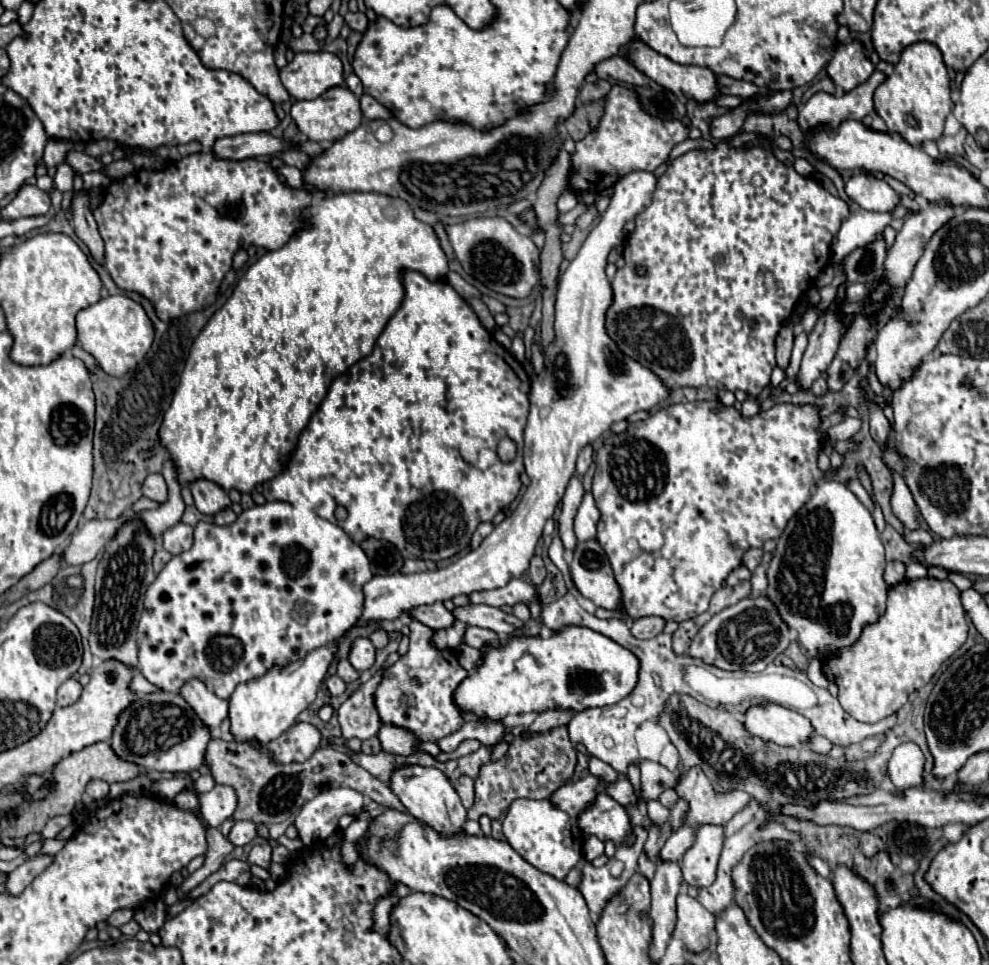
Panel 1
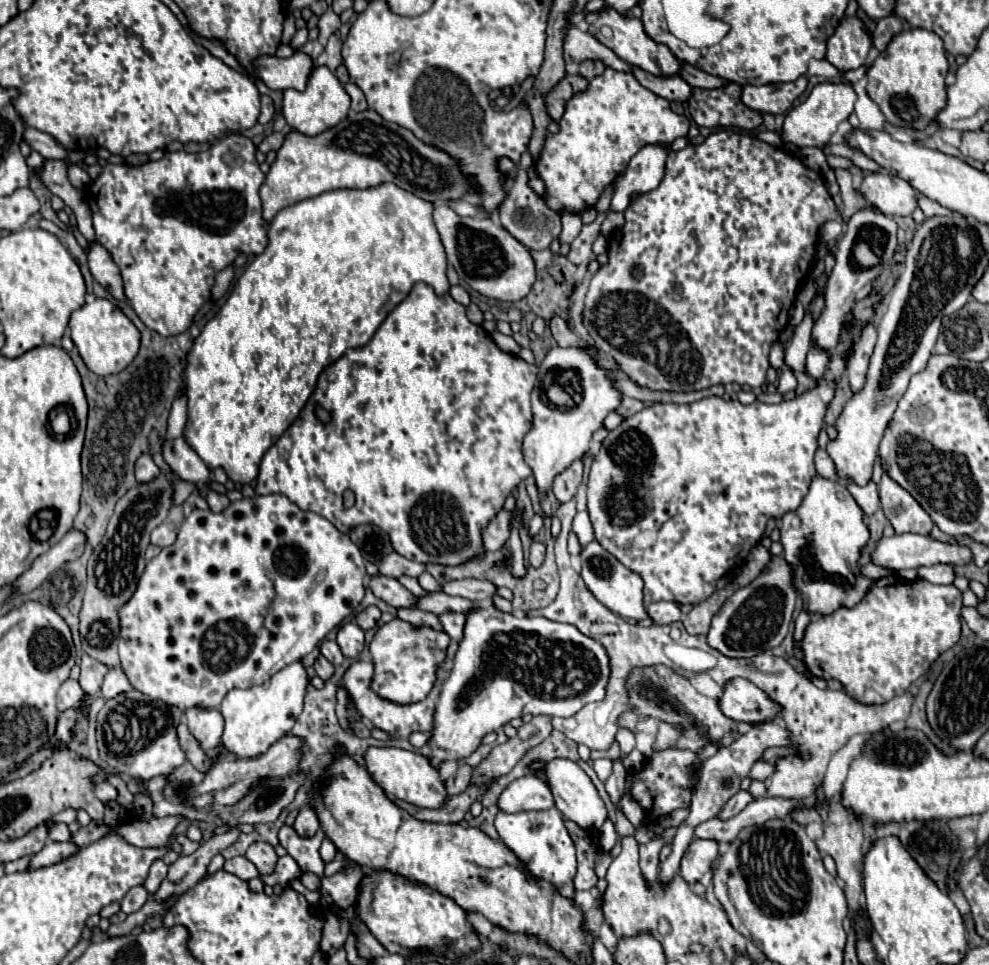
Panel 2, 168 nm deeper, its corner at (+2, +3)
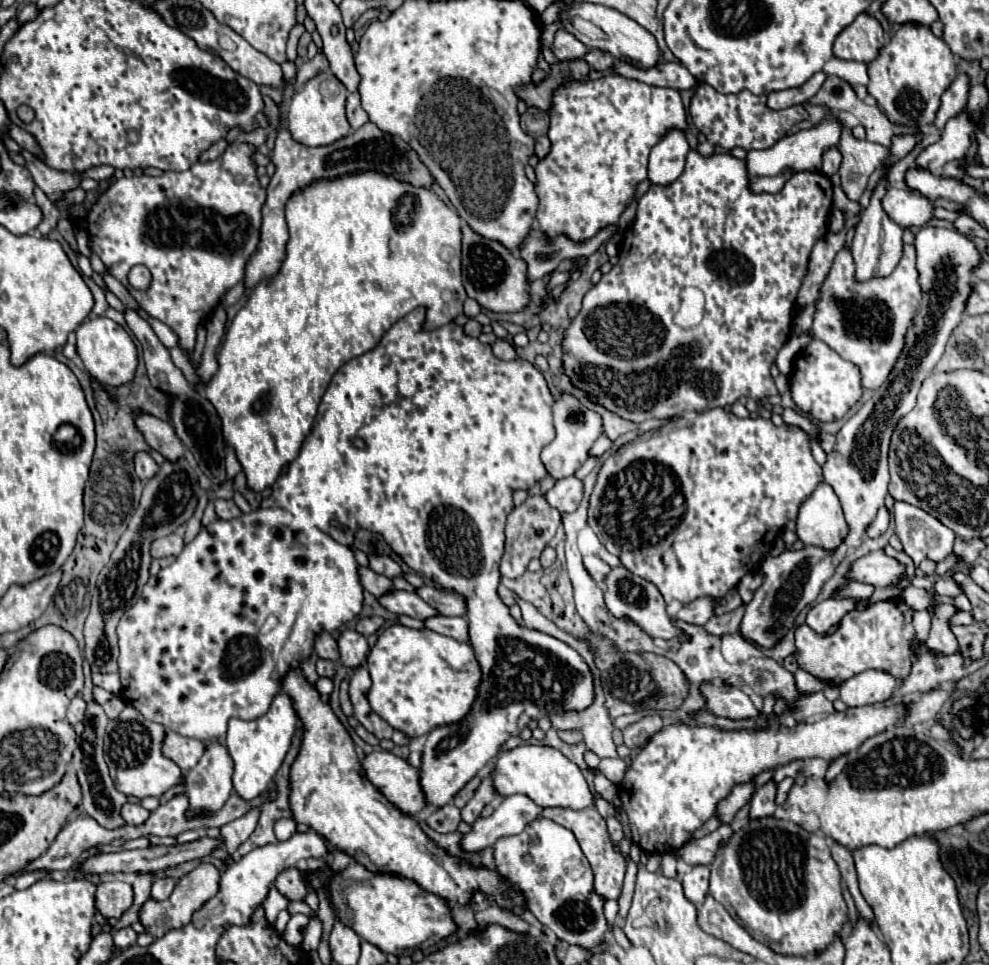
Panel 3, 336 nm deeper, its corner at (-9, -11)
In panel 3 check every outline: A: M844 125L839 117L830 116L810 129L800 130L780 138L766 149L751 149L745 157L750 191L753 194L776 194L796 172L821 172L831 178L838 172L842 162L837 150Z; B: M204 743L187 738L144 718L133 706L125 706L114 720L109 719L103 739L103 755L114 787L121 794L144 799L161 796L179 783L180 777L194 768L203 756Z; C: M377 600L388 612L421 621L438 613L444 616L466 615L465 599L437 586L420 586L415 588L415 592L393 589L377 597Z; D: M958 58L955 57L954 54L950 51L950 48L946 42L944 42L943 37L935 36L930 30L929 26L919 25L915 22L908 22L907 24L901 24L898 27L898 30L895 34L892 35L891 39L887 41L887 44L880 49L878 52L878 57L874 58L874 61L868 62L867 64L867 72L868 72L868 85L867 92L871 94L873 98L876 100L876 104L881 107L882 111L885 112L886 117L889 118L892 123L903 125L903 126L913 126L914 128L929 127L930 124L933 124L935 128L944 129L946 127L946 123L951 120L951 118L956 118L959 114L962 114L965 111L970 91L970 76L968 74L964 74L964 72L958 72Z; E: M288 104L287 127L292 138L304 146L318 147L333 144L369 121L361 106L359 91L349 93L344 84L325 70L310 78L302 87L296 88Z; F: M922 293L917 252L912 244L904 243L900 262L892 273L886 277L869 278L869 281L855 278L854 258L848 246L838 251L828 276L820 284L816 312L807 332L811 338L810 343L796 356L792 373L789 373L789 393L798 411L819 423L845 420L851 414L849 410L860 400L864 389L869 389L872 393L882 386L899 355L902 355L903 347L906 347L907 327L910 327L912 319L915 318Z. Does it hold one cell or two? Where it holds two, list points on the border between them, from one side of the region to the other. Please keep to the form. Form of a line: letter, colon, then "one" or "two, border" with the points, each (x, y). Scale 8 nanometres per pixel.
A: two, border (836, 147), (830, 146), (821, 155), (821, 171)
B: two, border (165, 731), (160, 750), (183, 773)
C: two, border (414, 593), (427, 603), (439, 612)
D: two, border (959, 72), (941, 94), (940, 103), (932, 123)
E: two, border (349, 93), (346, 96), (344, 108), (345, 117), (351, 130)
F: two, border (811, 339), (821, 339), (831, 349), (856, 364), (861, 374), (861, 385), (864, 388)

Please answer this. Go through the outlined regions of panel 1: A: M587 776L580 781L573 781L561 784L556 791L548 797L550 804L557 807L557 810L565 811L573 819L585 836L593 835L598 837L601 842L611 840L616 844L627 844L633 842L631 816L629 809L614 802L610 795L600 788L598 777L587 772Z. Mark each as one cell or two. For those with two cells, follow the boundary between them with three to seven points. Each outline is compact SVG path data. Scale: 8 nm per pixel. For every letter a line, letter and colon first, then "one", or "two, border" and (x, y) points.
A: two, border (600, 789), (588, 803), (576, 818)

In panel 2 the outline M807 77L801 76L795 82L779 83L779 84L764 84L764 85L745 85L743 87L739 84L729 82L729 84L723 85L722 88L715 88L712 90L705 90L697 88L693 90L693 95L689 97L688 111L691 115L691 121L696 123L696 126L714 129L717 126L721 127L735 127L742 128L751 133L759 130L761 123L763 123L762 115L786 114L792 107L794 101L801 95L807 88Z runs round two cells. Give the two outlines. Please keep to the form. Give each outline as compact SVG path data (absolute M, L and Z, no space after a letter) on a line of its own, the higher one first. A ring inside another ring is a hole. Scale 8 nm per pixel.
M801 76L795 82L745 85L742 87L741 100L745 106L762 112L762 115L786 114L794 101L807 88L807 77Z
M729 82L722 88L697 88L689 97L688 111L696 126L714 129L717 126L742 128L751 133L763 123L762 112L745 106L741 100L742 87Z

